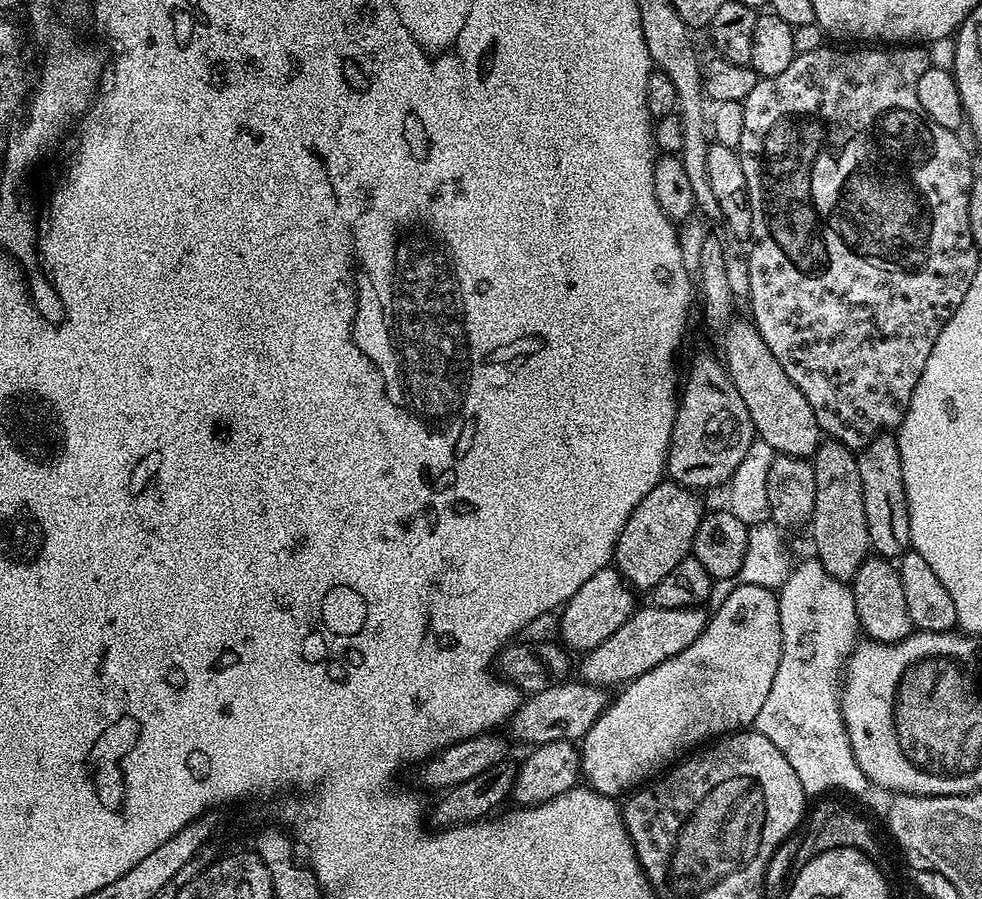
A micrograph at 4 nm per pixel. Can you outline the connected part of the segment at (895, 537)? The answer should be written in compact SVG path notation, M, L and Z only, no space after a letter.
M891 431L882 432L865 448L859 449L858 459L871 551L885 558L899 557L909 547L912 538L908 521L906 486L900 469L899 439Z

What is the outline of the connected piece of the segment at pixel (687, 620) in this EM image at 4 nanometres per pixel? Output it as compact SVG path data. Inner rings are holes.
M655 606L637 607L626 622L622 622L622 626L618 626L618 630L614 634L610 634L610 638L606 638L606 642L602 642L597 648L592 648L589 652L583 653L581 662L578 664L578 672L580 668L579 679L586 684L593 684L605 690L612 690L612 687L623 686L629 684L631 680L638 679L642 674L646 674L650 670L654 670L654 666L658 666L662 662L666 662L670 658L674 658L678 654L682 654L682 650L686 650L686 646L690 646L702 633L708 624L709 613L703 612L703 607L694 608L658 608Z

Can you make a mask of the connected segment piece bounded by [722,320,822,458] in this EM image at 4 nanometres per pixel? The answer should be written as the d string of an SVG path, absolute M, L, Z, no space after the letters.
M748 320L735 322L723 333L725 336L722 354L729 376L750 411L757 435L781 455L811 457L821 442L822 433L810 402L806 401L798 386L794 386L787 377L786 370L779 365L770 348L766 346L756 326Z

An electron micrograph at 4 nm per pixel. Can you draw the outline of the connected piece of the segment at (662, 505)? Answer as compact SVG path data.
M661 482L654 486L654 490L650 490L650 494L646 494L646 498L642 498L642 502L638 502L638 506L634 506L630 518L626 518L626 526L622 526L622 534L618 534L614 553L616 571L633 589L655 588L658 582L662 582L662 578L666 578L666 574L670 574L670 570L674 570L674 566L678 566L678 562L682 562L689 556L694 534L706 511L705 505L700 505L700 500L696 496L699 495L693 489L683 488L680 484L671 482Z

